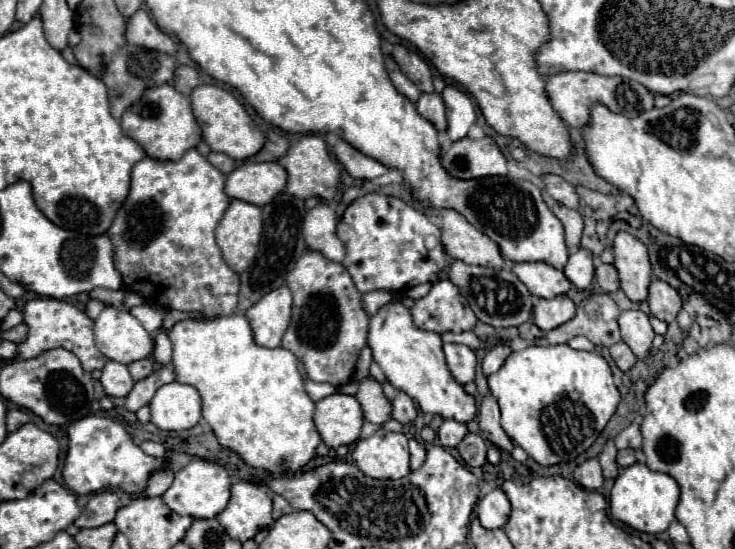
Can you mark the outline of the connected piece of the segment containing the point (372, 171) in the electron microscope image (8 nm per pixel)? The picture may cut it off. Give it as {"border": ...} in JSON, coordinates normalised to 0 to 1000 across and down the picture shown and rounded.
{"border":[[[461,255],[456,262],[456,284],[459,291],[467,299],[467,306],[475,313],[475,321],[480,324],[491,324],[491,328],[507,328],[513,321],[521,321],[529,306],[521,302],[518,295],[513,295],[510,288],[502,288],[497,281],[491,281],[486,270],[480,270],[478,262],[472,262],[469,255]]]}

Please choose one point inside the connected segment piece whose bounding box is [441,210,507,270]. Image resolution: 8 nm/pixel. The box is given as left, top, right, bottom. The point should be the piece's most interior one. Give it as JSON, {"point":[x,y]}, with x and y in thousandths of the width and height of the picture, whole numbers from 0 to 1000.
{"point":[630,439]}

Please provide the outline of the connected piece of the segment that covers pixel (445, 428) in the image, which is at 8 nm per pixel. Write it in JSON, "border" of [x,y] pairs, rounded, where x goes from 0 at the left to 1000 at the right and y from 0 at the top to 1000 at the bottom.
{"border":[[[605,765],[595,787],[603,816],[619,816],[630,801],[633,791],[635,791],[635,776],[622,765]]]}

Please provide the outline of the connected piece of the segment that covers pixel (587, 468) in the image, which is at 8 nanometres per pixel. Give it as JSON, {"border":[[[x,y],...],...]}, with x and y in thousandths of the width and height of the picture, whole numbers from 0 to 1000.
{"border":[[[804,834],[793,842],[790,849],[785,849],[780,867],[799,893],[815,893],[820,885],[820,863],[818,863],[818,849],[812,834]]]}

